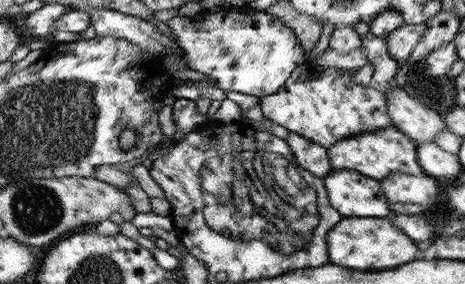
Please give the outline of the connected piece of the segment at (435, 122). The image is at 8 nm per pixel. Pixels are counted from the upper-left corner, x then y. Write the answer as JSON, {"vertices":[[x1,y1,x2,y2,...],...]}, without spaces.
{"vertices":[[394,86,385,94,394,128,403,131,416,145,434,141,447,128,436,110,414,100,403,89]]}

